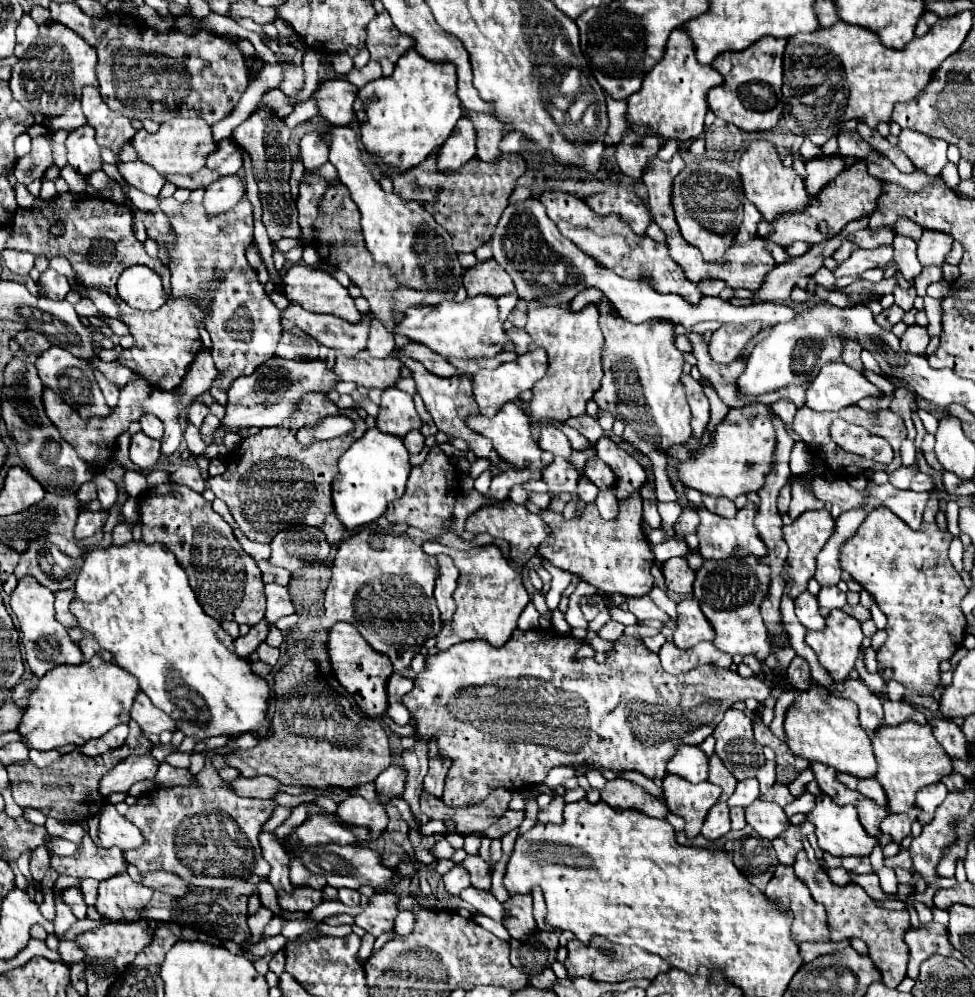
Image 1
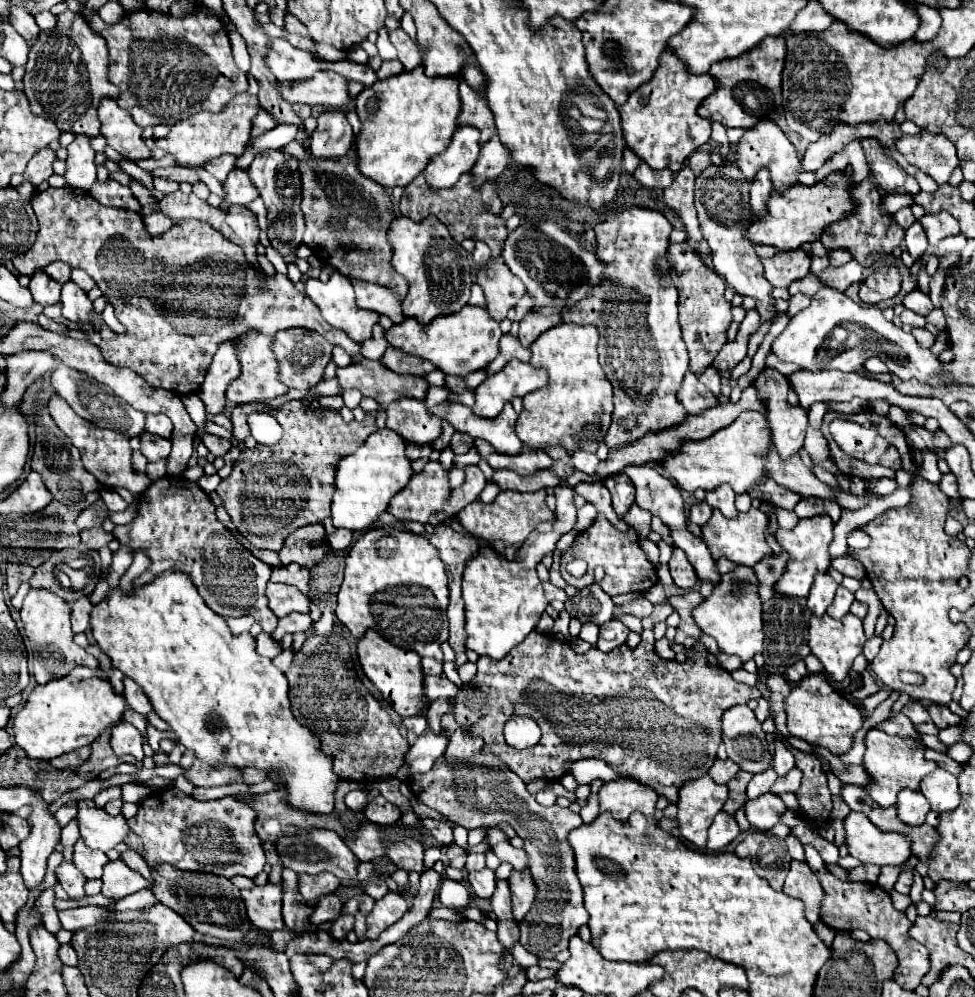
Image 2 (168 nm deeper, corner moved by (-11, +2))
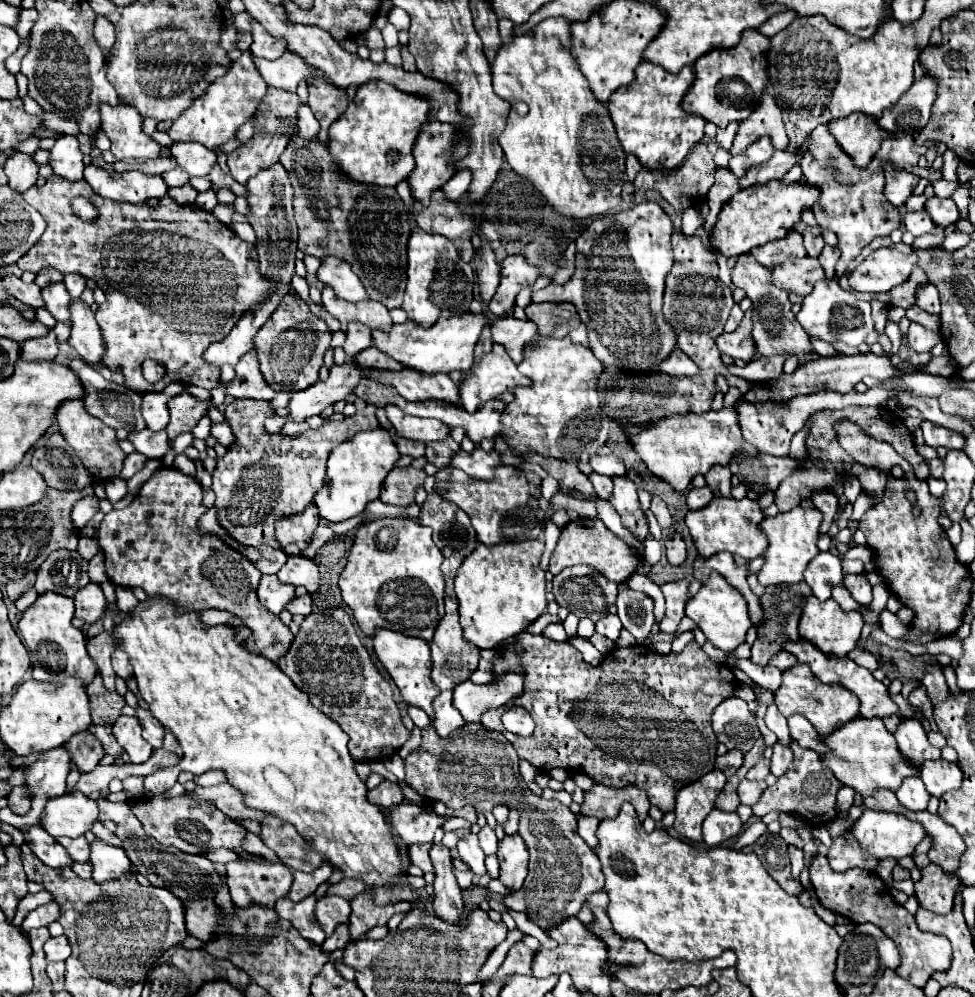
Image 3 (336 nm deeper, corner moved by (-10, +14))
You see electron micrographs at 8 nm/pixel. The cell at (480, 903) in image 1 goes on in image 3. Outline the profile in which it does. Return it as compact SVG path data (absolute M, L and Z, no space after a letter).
M468 834L464 840L460 840L456 850L458 850L458 856L462 858L462 862L466 862L476 876L484 876L486 874L484 852L478 846L478 838L474 834Z

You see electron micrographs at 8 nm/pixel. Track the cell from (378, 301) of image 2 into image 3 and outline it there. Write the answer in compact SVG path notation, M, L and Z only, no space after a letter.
M324 258L322 266L318 268L318 280L322 284L328 284L334 288L336 296L348 302L360 302L370 298L364 284L360 284L360 278L352 272L352 266L338 258Z

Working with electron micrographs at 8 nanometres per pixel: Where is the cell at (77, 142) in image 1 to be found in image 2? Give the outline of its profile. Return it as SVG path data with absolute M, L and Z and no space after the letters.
M75 136L75 140L67 146L67 170L65 170L65 182L73 188L89 190L91 184L97 180L95 178L95 152L89 146L89 136Z

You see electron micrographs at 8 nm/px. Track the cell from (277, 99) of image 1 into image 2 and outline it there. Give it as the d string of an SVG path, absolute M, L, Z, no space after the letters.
M265 110L259 112L257 118L253 118L253 136L259 136L267 130L273 128L273 122L271 122L271 116L265 116Z

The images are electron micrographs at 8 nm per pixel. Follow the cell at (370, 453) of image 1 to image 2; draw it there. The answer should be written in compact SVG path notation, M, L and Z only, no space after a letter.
M377 430L361 448L343 456L335 470L335 494L331 502L331 522L335 528L367 530L381 512L387 510L389 500L405 488L411 472L411 462L405 456L405 440L391 430Z

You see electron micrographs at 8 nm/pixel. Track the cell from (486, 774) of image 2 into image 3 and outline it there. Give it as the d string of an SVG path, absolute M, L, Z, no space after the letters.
M466 724L448 738L440 738L430 726L422 730L422 736L420 748L406 758L406 772L412 772L410 788L428 784L428 798L444 802L452 810L474 806L476 812L486 814L488 808L504 804L520 814L518 834L530 852L530 866L524 886L520 892L506 894L504 906L524 912L542 930L576 916L586 898L604 886L598 856L576 834L576 814L562 802L546 800L528 790L518 770L520 758L504 734L486 730L482 724Z

